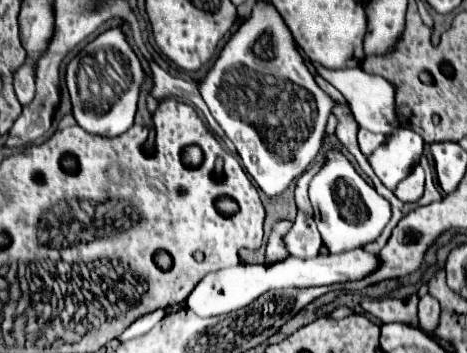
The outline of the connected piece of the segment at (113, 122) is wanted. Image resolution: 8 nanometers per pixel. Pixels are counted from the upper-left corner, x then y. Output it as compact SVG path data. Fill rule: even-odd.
M119 28L99 34L99 38L95 38L89 46L85 46L81 54L77 54L67 64L65 80L71 92L73 116L77 124L85 132L105 138L115 138L117 134L127 132L135 120L137 96L143 76L145 76L143 68ZM89 84L99 84L99 88L91 90Z

